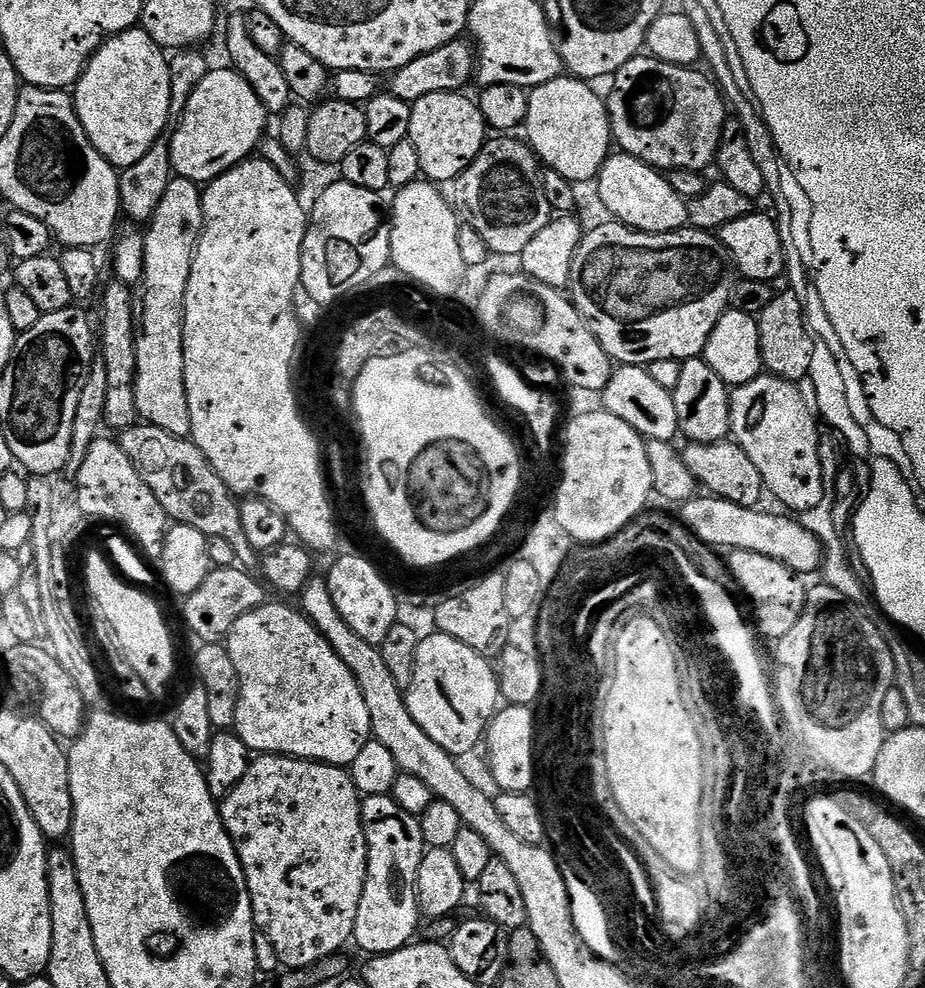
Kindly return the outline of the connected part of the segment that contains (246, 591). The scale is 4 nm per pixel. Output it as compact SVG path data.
M239 566L215 567L202 582L202 586L183 601L184 618L201 643L218 644L225 641L238 618L260 608L267 601L267 591L263 583L253 576L253 573Z

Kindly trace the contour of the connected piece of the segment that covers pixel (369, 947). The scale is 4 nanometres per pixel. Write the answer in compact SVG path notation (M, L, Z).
M391 795L363 797L360 817L368 843L368 873L364 879L362 902L354 922L354 944L367 954L393 952L413 943L416 927L422 921L416 900L416 879L426 851L417 817L412 816Z

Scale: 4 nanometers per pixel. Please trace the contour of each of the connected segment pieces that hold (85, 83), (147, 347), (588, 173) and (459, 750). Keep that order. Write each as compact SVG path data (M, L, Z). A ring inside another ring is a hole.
M140 26L105 40L84 67L83 74L74 85L76 113L90 142L112 163L113 168L123 170L133 166L156 144L157 139L165 135L164 127L170 124L170 76L169 57L165 49L156 44L154 38L150 38L150 34Z
M181 176L172 178L144 232L144 297L138 300L136 337L136 414L145 424L153 424L175 436L191 437L190 406L186 402L184 377L184 299L190 282L196 243L204 228L204 197L201 185Z
M561 74L528 92L527 143L541 165L576 186L599 177L600 167L610 155L608 147L614 144L607 103L592 88L591 83Z
M433 631L419 641L413 662L412 681L406 685L408 709L426 730L426 734L442 750L450 755L463 758L476 743L485 739L488 723L496 715L502 704L500 681L495 667L490 665L489 657L481 652L470 650L458 638Z

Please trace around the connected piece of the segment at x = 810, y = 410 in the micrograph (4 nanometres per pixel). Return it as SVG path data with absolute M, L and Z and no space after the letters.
M771 374L755 376L750 382L737 384L730 392L730 422L732 423L731 439L742 450L746 450L746 458L754 462L758 474L762 474L765 489L780 504L785 504L792 514L803 514L814 510L824 497L824 478L826 464L820 460L820 432L817 413L813 405L804 401L797 385L790 380L783 380Z

